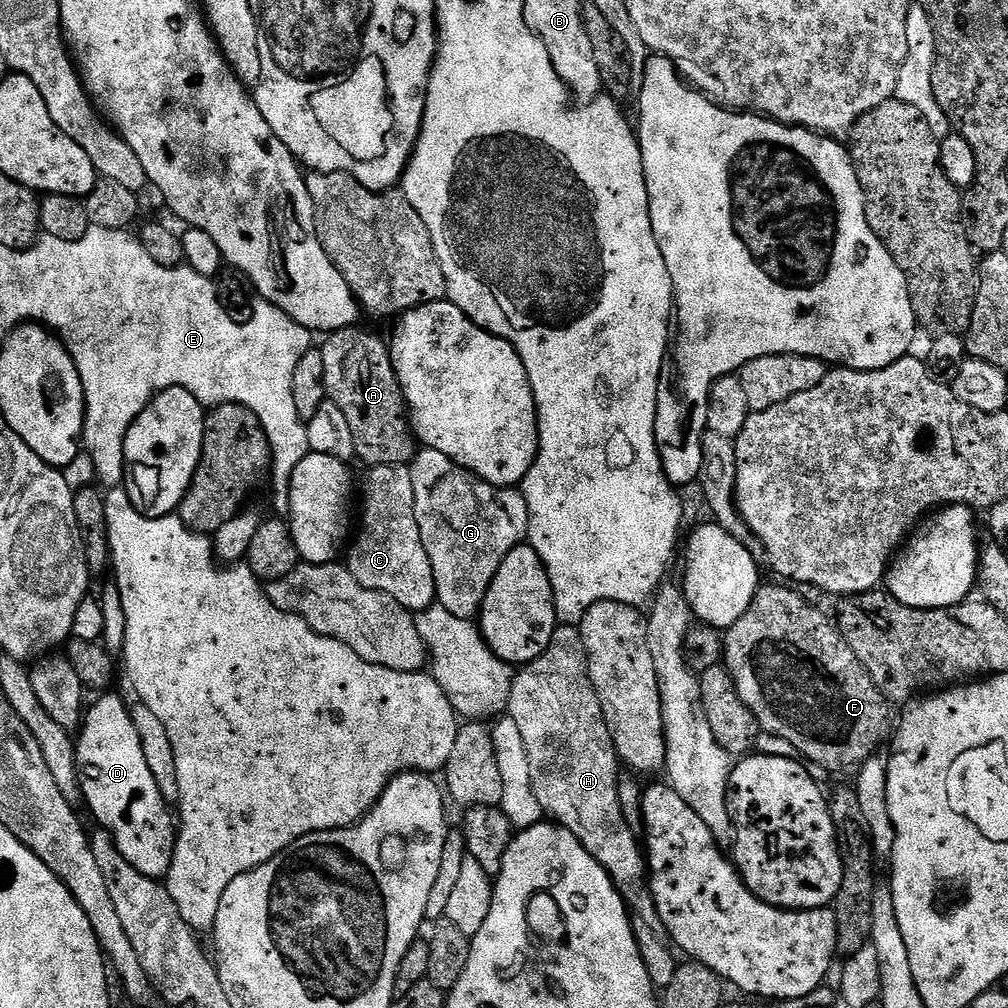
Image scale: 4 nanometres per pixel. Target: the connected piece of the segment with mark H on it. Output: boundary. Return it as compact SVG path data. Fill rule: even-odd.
M557 627L554 638L550 638L550 646L546 646L544 653L538 658L531 660L528 664L523 665L523 667L515 673L512 689L510 690L510 702L508 703L507 715L514 722L514 726L518 726L518 730L522 734L522 742L526 742L526 754L530 758L530 780L534 786L534 796L538 798L538 802L542 806L545 817L551 818L555 823L559 824L560 827L565 828L576 841L582 842L584 849L592 855L592 859L599 862L600 867L606 870L606 874L609 878L619 887L629 909L639 909L636 907L639 906L640 900L647 901L650 896L648 889L650 884L648 861L641 841L640 844L636 841L639 840L637 833L632 832L630 826L626 826L626 818L622 818L622 802L618 802L618 782L620 781L622 765L619 758L616 757L614 738L610 738L610 730L606 726L604 711L598 702L598 694L590 682L588 655L586 654L586 646L582 642L582 634L580 633L579 627Z

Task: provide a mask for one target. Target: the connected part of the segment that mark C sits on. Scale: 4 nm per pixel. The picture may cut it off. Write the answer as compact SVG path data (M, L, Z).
M373 464L367 471L364 521L347 549L346 566L362 586L386 594L406 611L419 614L433 607L437 599L434 566L430 566L430 554L422 546L422 534L418 534L418 518L414 514L412 469L406 464Z

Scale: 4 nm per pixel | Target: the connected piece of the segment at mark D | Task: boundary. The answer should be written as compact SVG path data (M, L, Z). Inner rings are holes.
M104 694L96 705L89 707L84 713L82 727L78 732L76 745L76 766L80 770L80 792L82 800L88 803L92 816L99 827L109 832L116 848L138 870L138 874L146 874L151 880L163 881L168 875L178 835L174 816L168 813L169 801L162 798L158 785L154 782L154 774L150 774L150 766L146 766L146 754L142 750L142 742L138 738L138 730L132 721L129 705L124 705L120 696Z

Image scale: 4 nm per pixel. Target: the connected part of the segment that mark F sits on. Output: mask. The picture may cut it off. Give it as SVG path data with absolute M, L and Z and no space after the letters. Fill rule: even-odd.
M765 583L758 589L746 614L723 633L722 663L734 678L738 698L746 702L763 731L786 738L808 764L822 766L829 774L856 774L869 758L881 751L883 744L885 747L894 728L893 709L877 690L866 666L858 662L858 654L850 650L839 627L829 617L828 621L806 597L799 596L795 587L775 583Z

